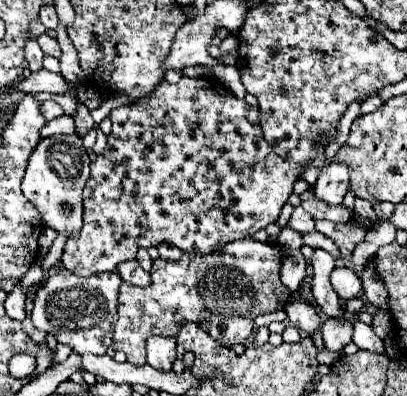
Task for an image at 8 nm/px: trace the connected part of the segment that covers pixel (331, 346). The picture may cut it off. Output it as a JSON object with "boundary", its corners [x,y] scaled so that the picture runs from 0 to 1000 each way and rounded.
{"boundary":[[[801,806],[791,821],[791,856],[806,886],[835,891],[850,866],[865,861],[865,816],[835,816],[826,806]]]}

